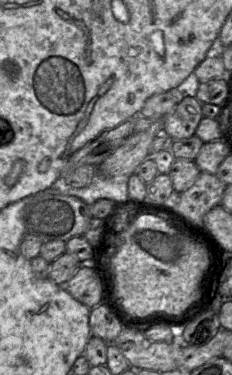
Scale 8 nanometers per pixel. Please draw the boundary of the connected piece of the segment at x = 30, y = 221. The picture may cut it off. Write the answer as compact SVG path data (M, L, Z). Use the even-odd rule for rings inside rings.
M52 187L28 197L24 209L24 225L27 234L37 236L43 243L51 240L67 241L74 236L83 236L92 216L89 206L81 199L60 194Z

